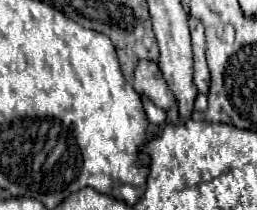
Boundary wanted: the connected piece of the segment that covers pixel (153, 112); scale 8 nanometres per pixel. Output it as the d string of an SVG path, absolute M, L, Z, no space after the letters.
M141 97L141 101L143 101L143 111L145 111L145 117L149 123L153 123L153 125L165 123L165 111L161 107L155 107L149 99L143 99L143 97Z

